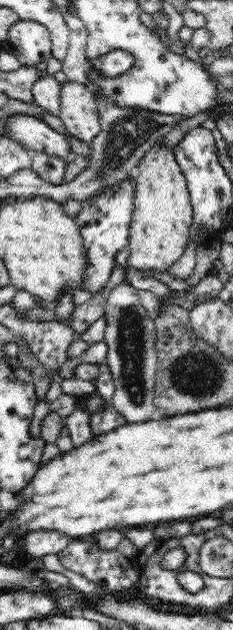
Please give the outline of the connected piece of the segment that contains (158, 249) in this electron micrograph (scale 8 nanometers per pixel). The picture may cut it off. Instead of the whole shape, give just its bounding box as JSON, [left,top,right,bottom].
[129,141,193,274]

